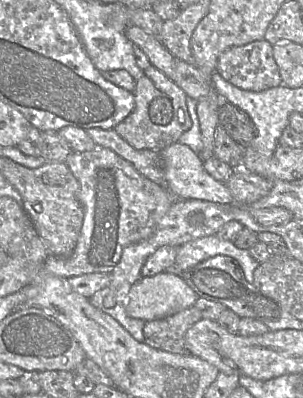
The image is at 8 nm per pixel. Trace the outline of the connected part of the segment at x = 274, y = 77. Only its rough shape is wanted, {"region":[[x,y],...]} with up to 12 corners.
{"region":[[265,39],[224,51],[216,73],[247,91],[282,85]]}

